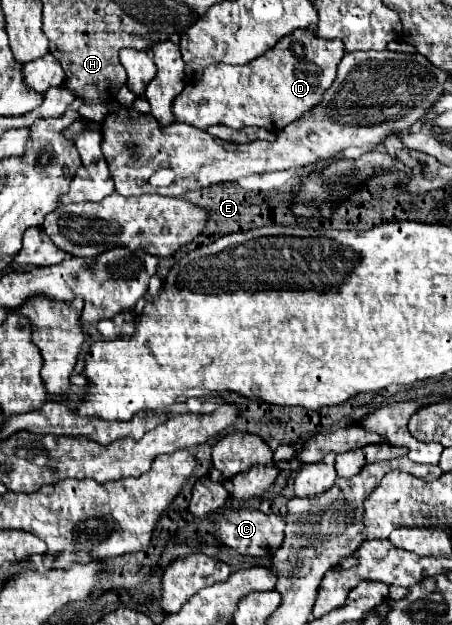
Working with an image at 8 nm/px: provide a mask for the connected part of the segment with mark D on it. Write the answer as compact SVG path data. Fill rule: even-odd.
M294 31L254 59L254 63L214 63L206 67L202 79L186 85L176 97L172 111L178 121L198 129L208 129L210 125L228 125L234 129L256 125L268 131L282 131L282 127L300 119L322 101L324 91L336 79L342 55L342 41L314 39L312 31Z

